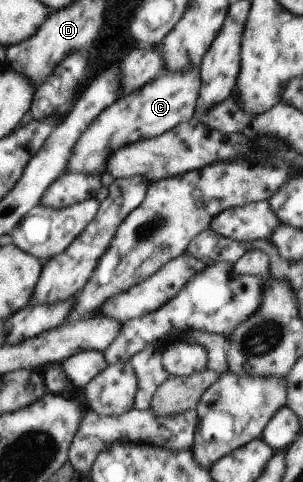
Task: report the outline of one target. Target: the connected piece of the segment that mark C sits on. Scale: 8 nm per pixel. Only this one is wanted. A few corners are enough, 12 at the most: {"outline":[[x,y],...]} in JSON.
{"outline":[[199,68],[164,72],[105,107],[65,172],[100,177],[118,148],[189,120]]}

